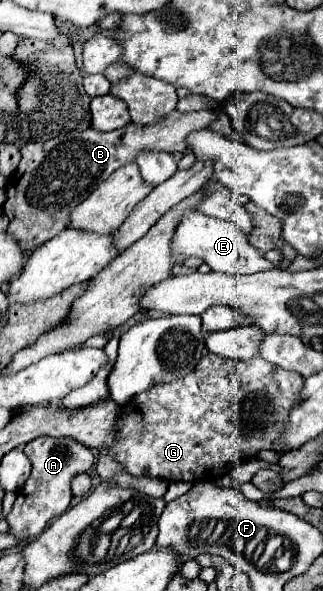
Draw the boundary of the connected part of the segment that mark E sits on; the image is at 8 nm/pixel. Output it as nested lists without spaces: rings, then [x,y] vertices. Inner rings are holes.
[[[186,211],[182,213],[182,219],[178,219],[178,225],[174,229],[174,237],[170,243],[174,261],[182,265],[190,257],[200,257],[206,265],[210,265],[212,271],[222,273],[238,273],[238,275],[250,275],[258,271],[266,271],[274,267],[270,261],[266,261],[246,239],[246,235],[232,223],[208,217],[200,211]]]

